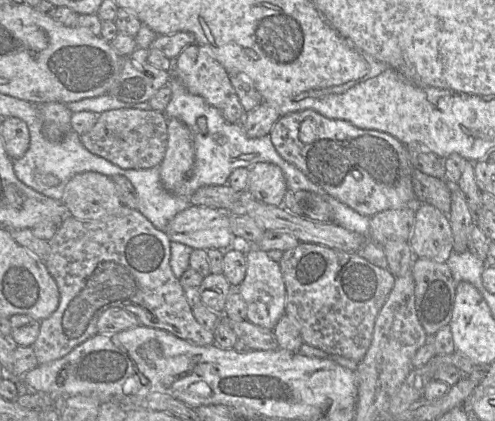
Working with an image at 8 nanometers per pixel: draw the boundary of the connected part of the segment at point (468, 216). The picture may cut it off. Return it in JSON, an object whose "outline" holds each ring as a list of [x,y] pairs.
{"outline":[[[446,178],[445,180],[451,191],[451,209],[448,217],[453,234],[453,251],[462,253],[468,250],[469,227],[474,223],[474,214],[469,209],[459,184]]]}

